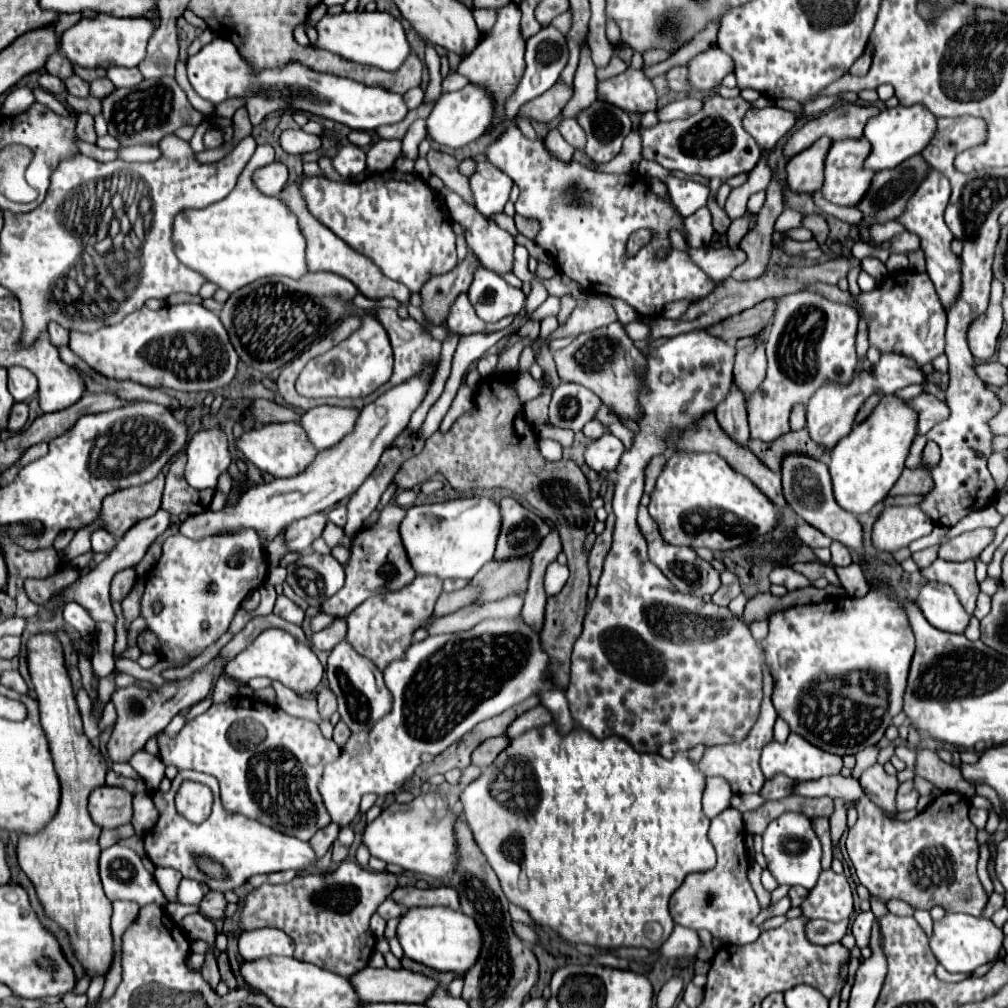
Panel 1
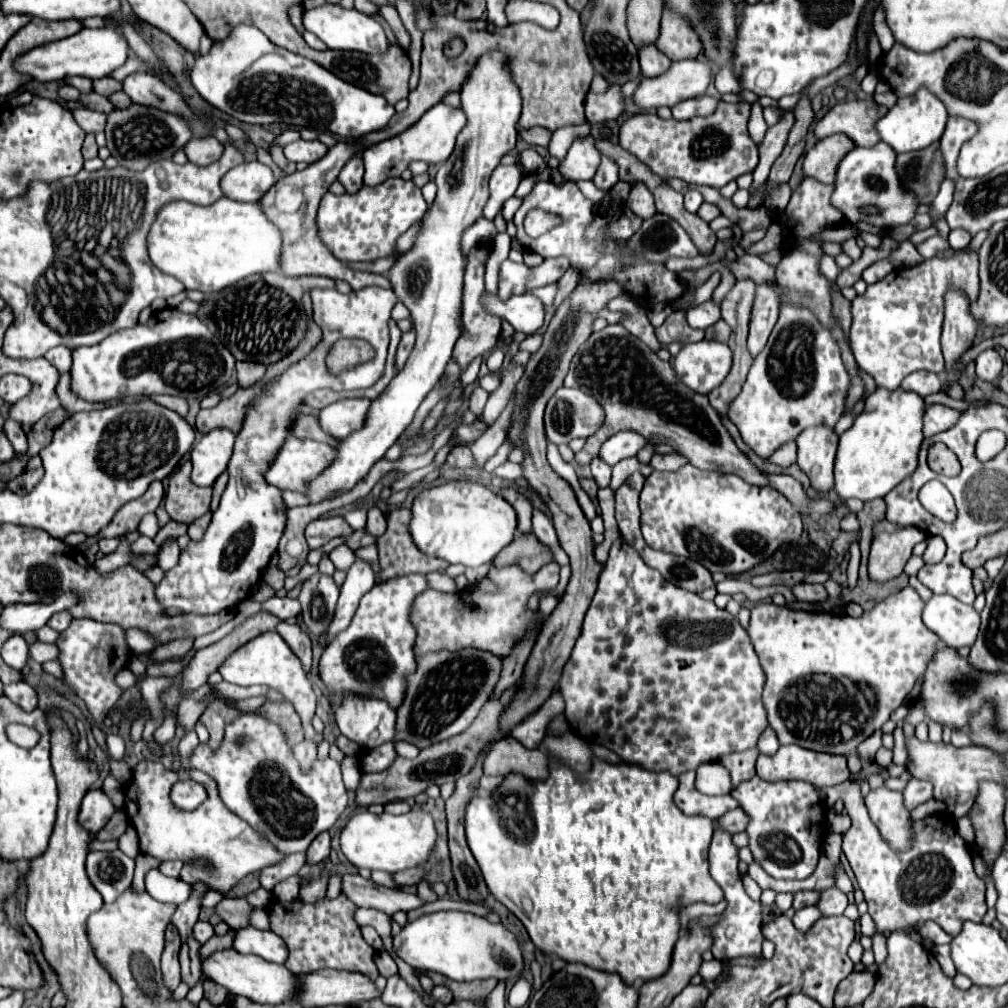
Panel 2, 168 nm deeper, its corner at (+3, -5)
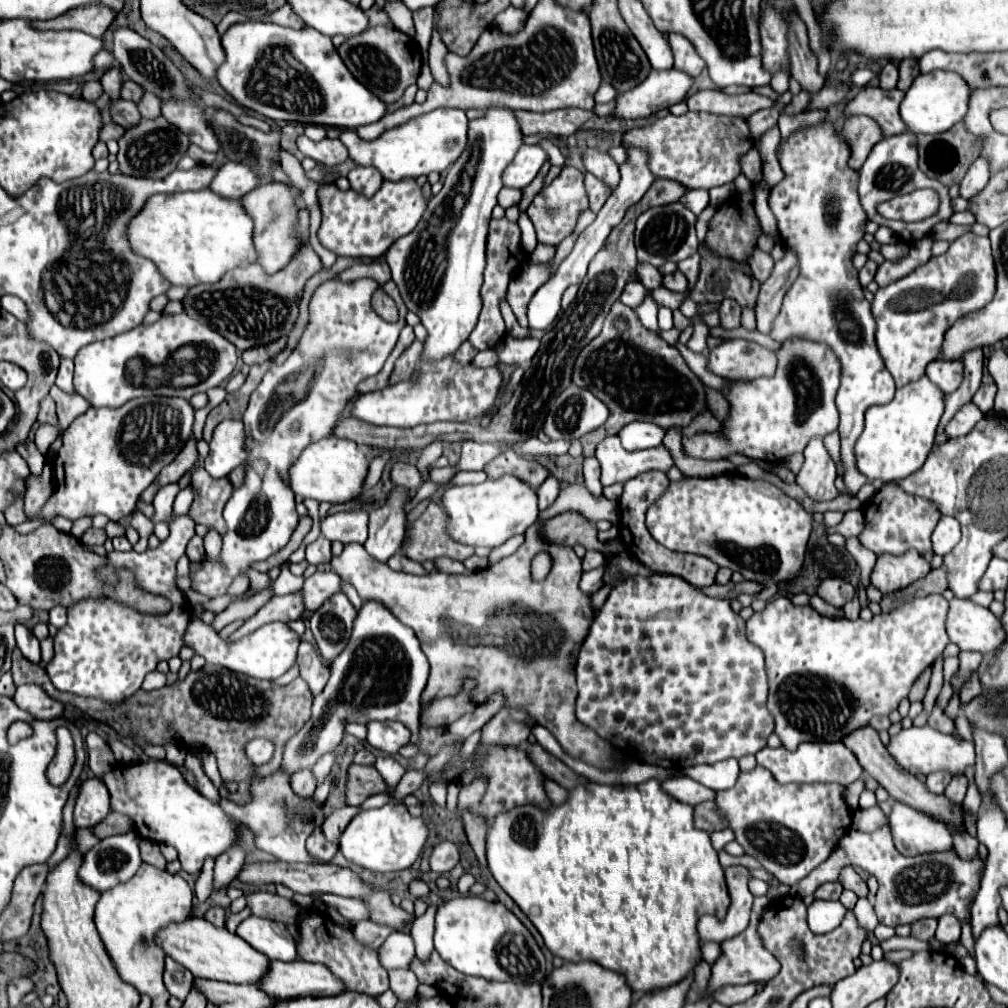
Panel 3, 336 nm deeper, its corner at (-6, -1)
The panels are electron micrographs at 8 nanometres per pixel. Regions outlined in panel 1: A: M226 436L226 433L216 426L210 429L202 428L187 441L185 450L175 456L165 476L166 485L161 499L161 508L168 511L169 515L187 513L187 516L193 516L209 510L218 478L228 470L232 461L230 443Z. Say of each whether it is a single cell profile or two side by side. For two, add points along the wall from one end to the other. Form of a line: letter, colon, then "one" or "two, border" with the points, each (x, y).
A: two, border (184, 450), (186, 464), (183, 477), (187, 483), (197, 489), (214, 488)

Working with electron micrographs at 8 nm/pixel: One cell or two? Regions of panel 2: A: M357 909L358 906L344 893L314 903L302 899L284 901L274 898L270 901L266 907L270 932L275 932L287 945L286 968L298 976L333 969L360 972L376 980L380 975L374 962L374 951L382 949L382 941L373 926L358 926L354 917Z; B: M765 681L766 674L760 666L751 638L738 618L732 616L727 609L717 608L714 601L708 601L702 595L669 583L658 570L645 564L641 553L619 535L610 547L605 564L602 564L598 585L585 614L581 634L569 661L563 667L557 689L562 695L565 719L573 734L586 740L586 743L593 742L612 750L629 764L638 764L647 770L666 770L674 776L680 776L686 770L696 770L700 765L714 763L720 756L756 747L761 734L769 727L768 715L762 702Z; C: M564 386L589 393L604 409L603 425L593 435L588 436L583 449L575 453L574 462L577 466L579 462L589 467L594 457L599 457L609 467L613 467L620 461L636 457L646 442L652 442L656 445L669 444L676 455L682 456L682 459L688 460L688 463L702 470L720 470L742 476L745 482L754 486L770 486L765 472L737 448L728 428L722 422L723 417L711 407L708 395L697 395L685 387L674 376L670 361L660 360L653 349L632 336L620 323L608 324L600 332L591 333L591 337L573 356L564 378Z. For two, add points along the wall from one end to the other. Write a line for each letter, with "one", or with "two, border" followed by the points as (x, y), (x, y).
A: two, border (361, 927), (362, 938), (374, 950)
B: one
C: two, border (646, 441), (634, 431), (617, 431), (600, 446), (598, 456)

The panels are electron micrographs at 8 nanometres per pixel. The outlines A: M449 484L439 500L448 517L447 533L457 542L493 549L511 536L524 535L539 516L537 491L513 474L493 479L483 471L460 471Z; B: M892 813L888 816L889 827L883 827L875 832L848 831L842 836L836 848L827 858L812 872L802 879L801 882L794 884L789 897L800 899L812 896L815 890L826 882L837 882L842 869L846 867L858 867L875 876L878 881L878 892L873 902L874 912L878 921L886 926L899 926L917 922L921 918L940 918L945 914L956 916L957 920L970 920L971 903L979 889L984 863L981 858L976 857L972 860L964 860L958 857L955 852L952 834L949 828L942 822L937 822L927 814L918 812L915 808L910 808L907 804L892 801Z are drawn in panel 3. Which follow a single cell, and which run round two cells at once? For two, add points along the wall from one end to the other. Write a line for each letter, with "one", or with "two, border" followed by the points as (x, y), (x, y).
A: two, border (488, 478), (474, 484), (450, 485)
B: two, border (889, 827), (895, 847), (905, 855), (910, 856), (952, 849)

